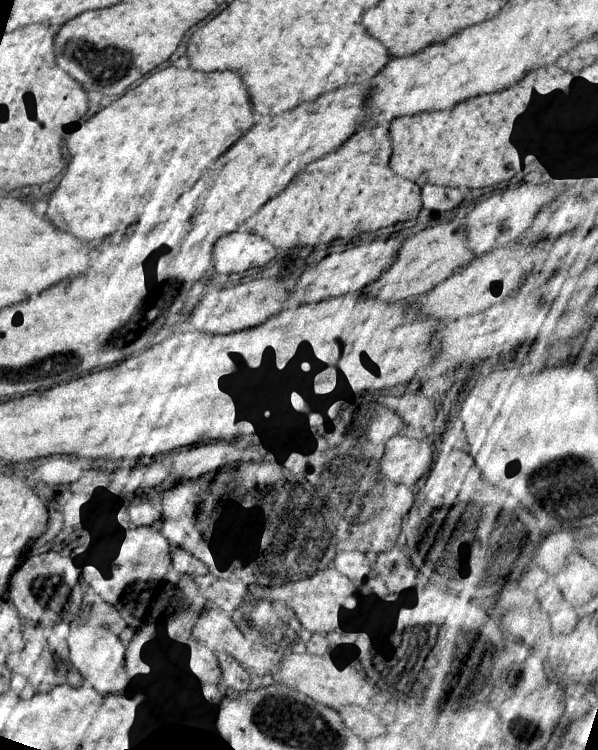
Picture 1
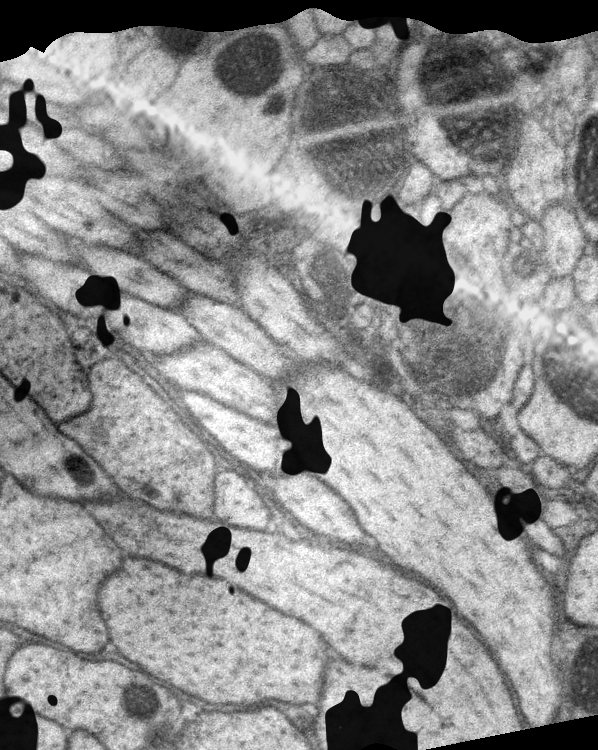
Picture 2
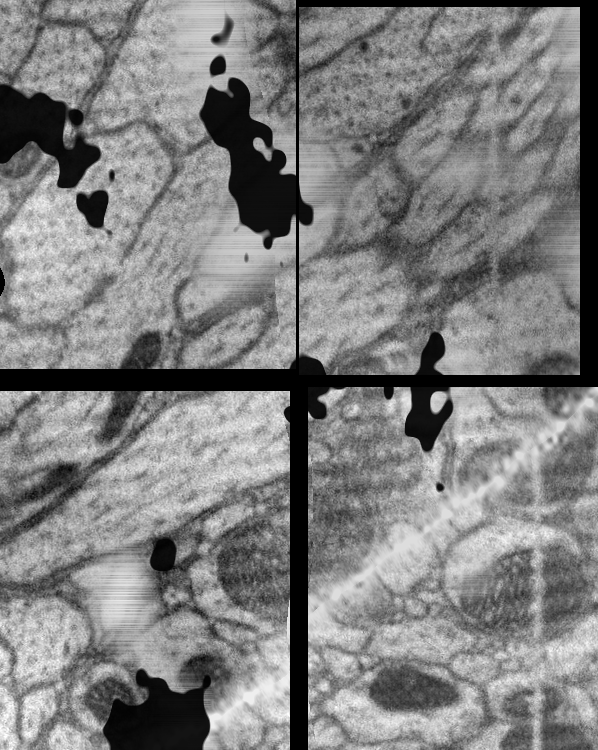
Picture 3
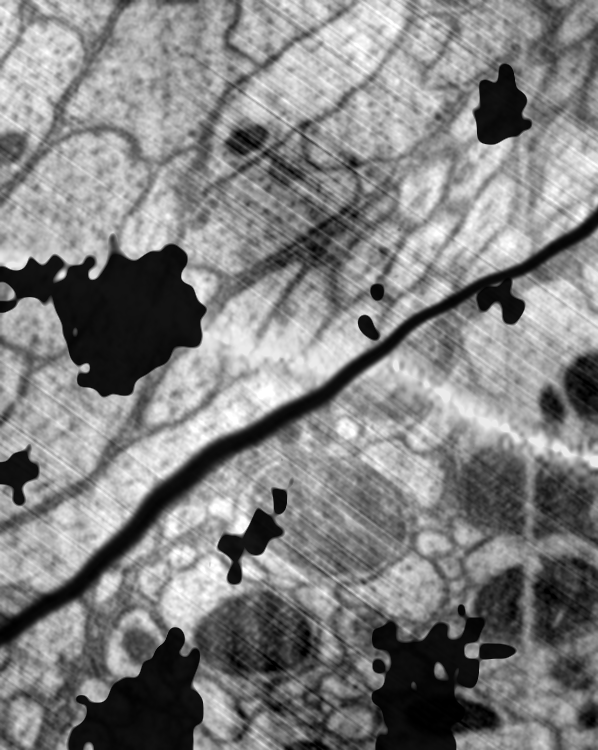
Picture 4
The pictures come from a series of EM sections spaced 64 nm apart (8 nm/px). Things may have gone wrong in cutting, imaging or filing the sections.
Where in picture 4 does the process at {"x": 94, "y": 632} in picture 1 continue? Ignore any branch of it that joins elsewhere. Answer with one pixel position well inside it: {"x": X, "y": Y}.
{"x": 216, "y": 711}

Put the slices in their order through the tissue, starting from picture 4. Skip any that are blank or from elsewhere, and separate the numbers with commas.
4, 2, 1, 3

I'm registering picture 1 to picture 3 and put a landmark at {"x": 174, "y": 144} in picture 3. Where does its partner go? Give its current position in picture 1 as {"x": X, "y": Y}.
{"x": 265, "y": 99}

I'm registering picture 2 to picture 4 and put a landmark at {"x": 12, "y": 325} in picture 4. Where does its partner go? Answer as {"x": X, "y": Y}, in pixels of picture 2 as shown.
{"x": 309, "y": 689}

